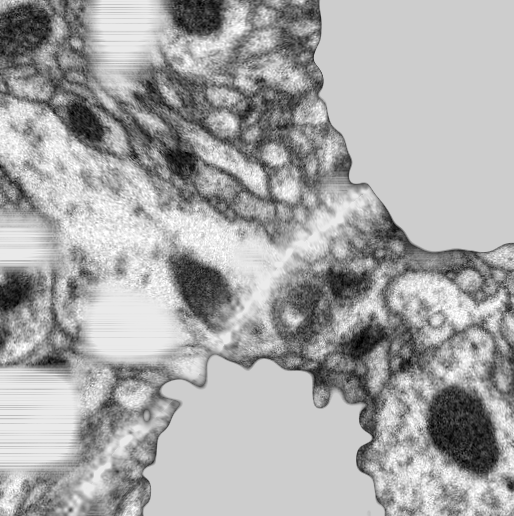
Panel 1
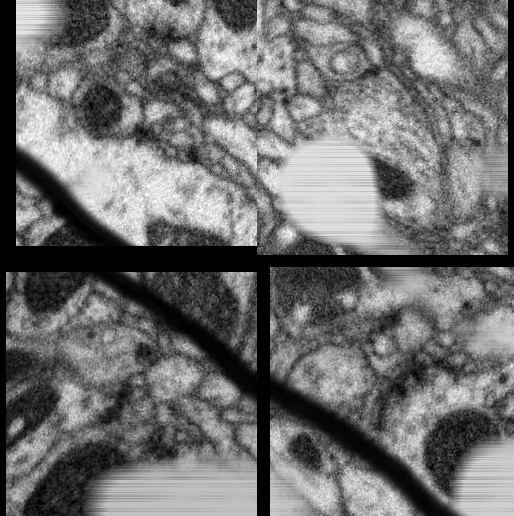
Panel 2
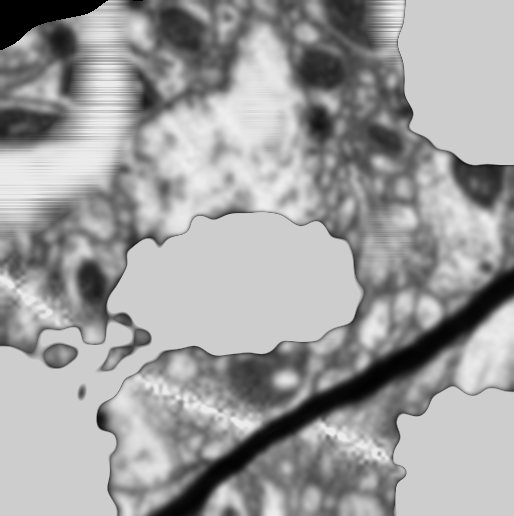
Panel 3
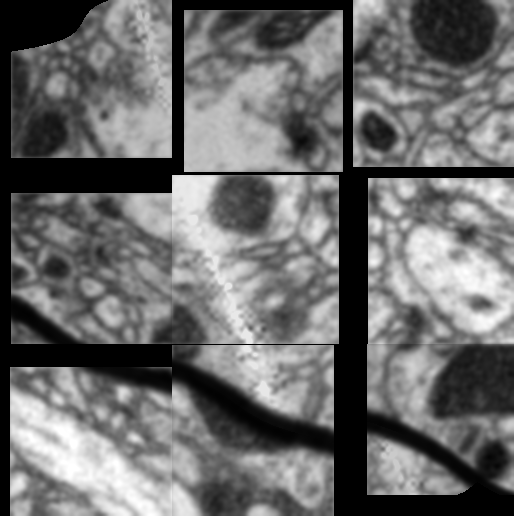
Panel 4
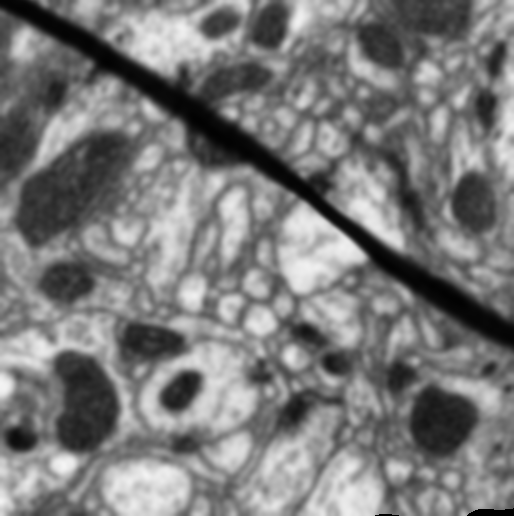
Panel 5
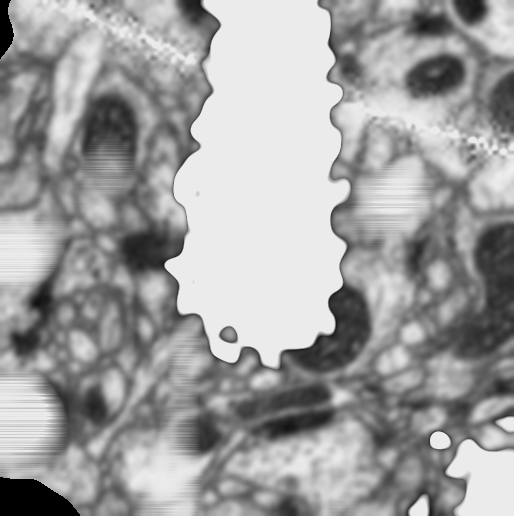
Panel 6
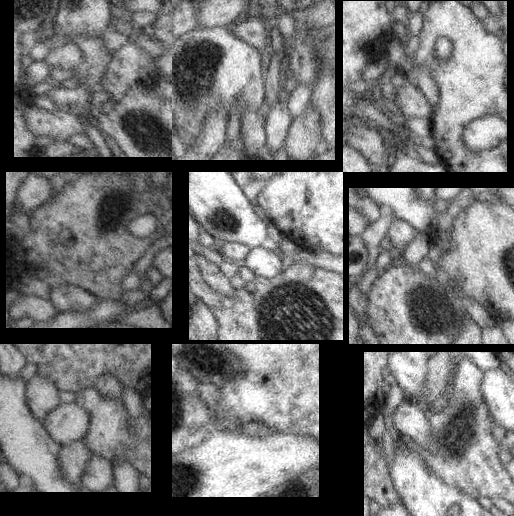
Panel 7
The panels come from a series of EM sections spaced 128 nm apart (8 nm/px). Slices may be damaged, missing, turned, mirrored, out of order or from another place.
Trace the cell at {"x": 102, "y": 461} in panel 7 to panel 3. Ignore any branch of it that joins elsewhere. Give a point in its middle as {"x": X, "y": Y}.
{"x": 180, "y": 365}

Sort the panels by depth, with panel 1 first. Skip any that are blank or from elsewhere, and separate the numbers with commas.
1, 2, 3, 4, 5, 6, 7

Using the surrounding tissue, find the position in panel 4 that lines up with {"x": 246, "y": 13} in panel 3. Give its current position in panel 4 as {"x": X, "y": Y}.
{"x": 86, "y": 28}

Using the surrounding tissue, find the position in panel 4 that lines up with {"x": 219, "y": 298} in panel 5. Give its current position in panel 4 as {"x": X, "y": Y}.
{"x": 330, "y": 279}

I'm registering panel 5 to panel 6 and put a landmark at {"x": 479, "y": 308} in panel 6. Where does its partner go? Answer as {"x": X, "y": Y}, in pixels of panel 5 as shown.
{"x": 55, "y": 232}

